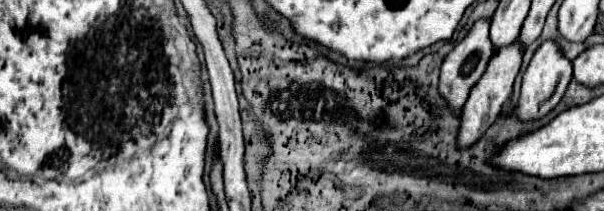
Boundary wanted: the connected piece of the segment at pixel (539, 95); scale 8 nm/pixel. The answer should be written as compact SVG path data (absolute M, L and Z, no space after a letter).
M543 40L541 46L537 48L537 52L533 54L527 70L523 72L521 98L519 98L519 104L517 104L517 110L515 110L517 118L533 120L533 118L545 116L561 100L563 92L567 90L567 86L571 82L571 76L573 76L573 66L571 66L569 58L565 58L559 44L553 42L553 40Z

